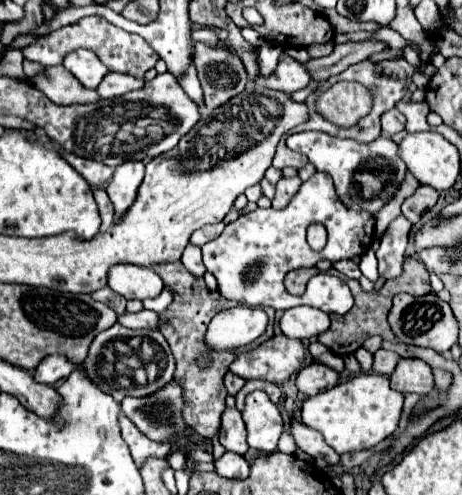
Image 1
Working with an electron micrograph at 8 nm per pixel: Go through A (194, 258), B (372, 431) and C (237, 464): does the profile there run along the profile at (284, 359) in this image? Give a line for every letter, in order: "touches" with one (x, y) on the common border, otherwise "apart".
A: apart
B: apart
C: apart

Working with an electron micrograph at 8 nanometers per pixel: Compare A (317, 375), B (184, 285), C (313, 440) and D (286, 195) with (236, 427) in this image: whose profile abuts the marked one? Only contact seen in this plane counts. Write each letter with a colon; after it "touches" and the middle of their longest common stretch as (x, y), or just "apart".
A: apart
B: touches (220, 419)
C: apart
D: apart

